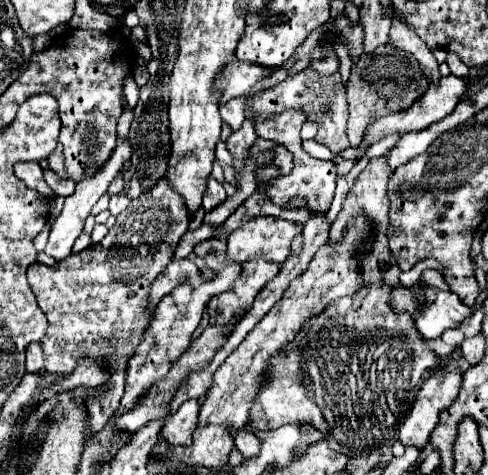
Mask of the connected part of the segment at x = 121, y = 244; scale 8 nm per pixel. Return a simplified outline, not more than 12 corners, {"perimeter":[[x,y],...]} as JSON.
{"perimeter":[[160,179],[100,243],[32,263],[46,369],[112,367],[90,435],[124,395],[148,289],[188,231]]}

